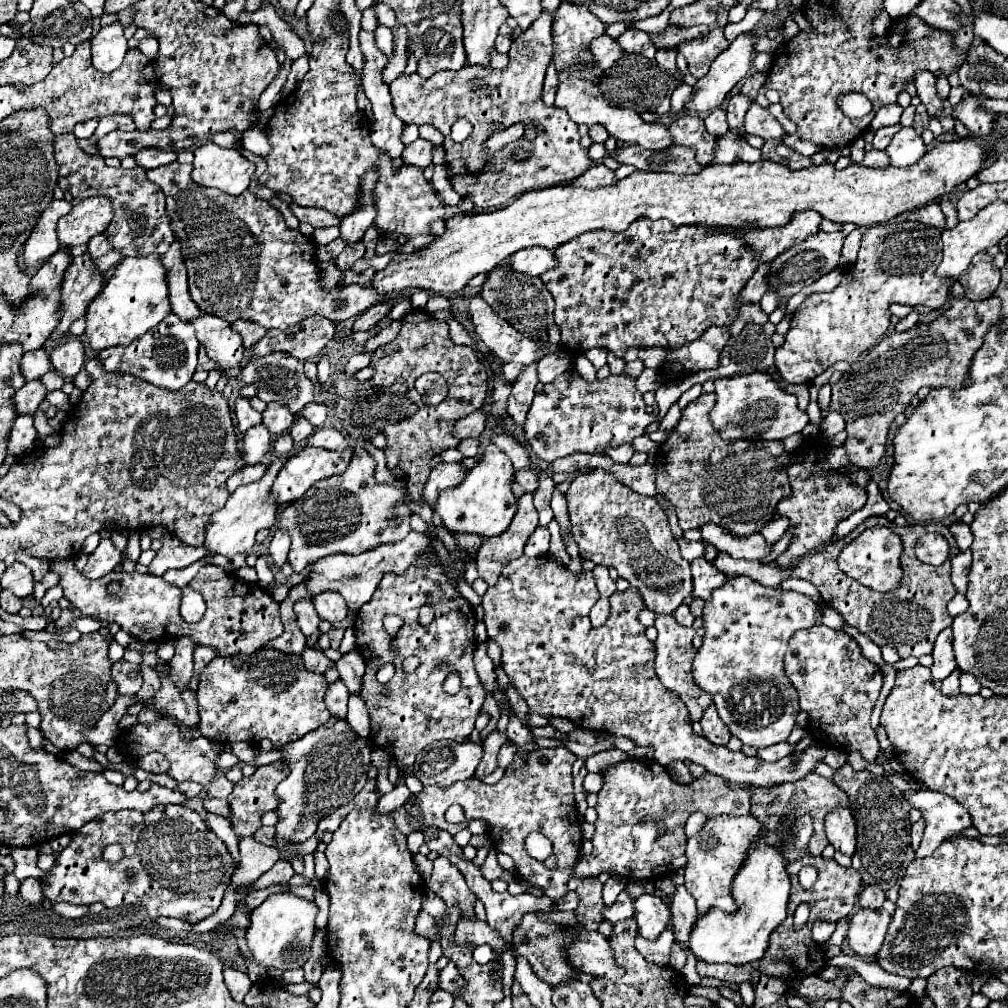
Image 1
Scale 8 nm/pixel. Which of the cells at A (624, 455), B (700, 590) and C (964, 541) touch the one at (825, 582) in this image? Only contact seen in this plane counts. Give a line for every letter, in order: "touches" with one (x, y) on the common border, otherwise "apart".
A: apart
B: touches (720, 570)
C: touches (951, 534)

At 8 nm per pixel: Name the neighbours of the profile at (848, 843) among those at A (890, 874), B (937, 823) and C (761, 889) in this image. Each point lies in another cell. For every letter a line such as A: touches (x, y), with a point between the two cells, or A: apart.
A: touches (855, 827)
B: apart
C: apart

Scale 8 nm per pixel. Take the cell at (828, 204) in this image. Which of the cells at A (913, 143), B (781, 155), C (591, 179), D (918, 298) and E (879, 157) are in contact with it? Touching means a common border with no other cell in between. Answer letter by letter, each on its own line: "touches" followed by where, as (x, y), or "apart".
A: touches (909, 164)
B: touches (786, 165)
C: touches (594, 187)
D: touches (885, 222)
E: touches (873, 166)

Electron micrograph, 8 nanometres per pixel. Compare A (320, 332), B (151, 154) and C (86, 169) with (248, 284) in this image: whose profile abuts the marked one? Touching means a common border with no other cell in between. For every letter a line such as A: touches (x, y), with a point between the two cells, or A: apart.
A: touches (303, 320)
B: touches (161, 166)
C: touches (165, 202)

